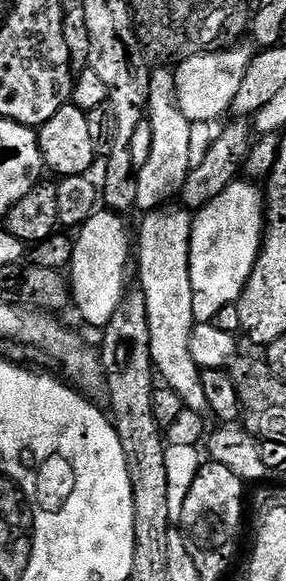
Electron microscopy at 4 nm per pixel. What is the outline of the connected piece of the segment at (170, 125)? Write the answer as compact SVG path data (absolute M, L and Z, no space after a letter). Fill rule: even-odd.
M158 68L150 75L148 97L144 103L148 111L150 128L150 151L148 161L137 167L136 207L139 211L149 212L159 209L171 201L173 196L181 195L182 186L192 169L188 152L192 149L190 130L192 123L180 112L174 96L174 75L169 69ZM162 69L162 70L158 70ZM150 118L150 119L149 119Z

